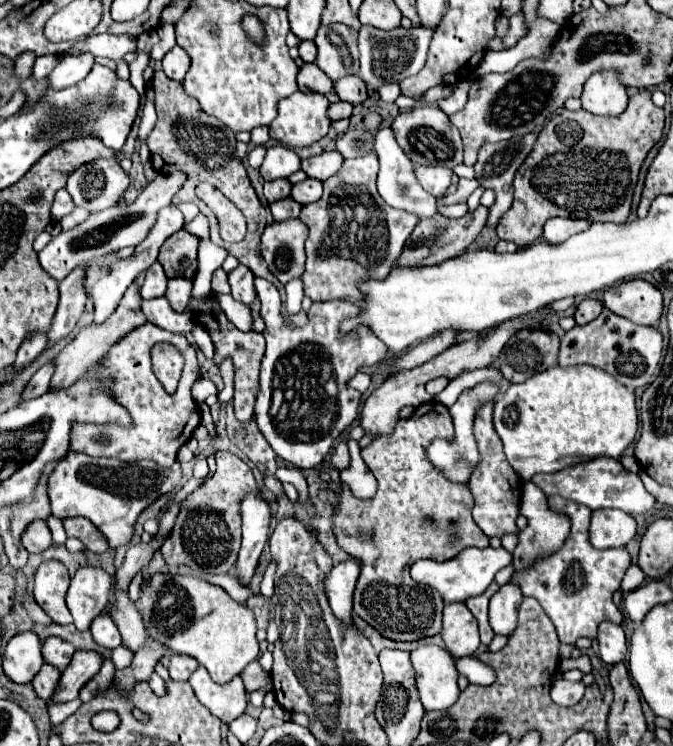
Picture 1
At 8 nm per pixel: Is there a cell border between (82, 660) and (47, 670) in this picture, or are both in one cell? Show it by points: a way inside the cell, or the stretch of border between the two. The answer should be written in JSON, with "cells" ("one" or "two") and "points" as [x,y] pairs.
{"cells":"two","points":[[47,702],[51,698],[51,695],[53,695],[53,693],[55,692],[55,687],[57,687],[59,679],[61,678],[61,671]]}

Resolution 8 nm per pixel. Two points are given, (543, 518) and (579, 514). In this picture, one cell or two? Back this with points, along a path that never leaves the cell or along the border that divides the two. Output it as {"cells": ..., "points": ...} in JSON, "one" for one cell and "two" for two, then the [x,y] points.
{"cells":"two","points":[[516,572],[528,569],[540,556],[555,553],[566,543],[567,535],[570,533],[570,519],[566,515],[554,512],[548,506],[548,498]]}

